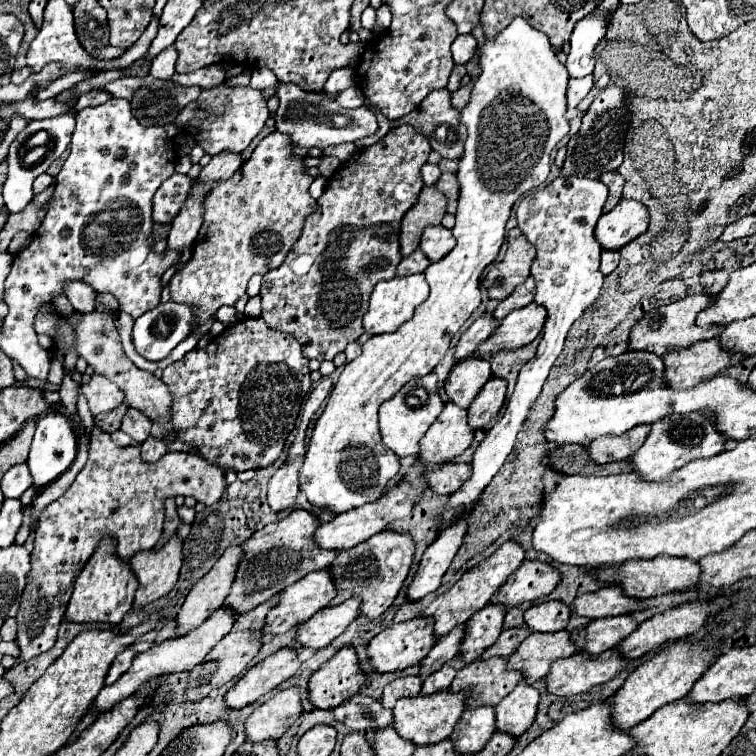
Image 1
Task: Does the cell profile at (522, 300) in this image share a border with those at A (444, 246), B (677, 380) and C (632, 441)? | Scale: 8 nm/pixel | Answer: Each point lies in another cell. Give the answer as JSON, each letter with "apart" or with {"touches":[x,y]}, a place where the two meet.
{"A":"apart","B":"apart","C":"apart"}

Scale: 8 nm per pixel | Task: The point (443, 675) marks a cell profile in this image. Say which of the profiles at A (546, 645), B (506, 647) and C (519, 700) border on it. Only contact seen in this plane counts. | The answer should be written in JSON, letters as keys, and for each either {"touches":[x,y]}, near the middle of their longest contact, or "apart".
{"A":"apart","B":"apart","C":"apart"}

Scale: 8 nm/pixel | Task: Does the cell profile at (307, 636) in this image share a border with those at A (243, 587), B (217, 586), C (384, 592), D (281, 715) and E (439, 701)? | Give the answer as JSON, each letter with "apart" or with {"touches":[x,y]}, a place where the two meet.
{"A":"apart","B":"apart","C":{"touches":[347,599]},"D":"apart","E":"apart"}

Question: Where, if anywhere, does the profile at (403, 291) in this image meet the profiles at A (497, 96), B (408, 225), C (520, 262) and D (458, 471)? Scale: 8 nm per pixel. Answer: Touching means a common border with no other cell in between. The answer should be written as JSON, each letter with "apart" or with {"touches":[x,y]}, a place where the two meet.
{"A":{"touches":[413,311]},"B":"apart","C":"apart","D":"apart"}

